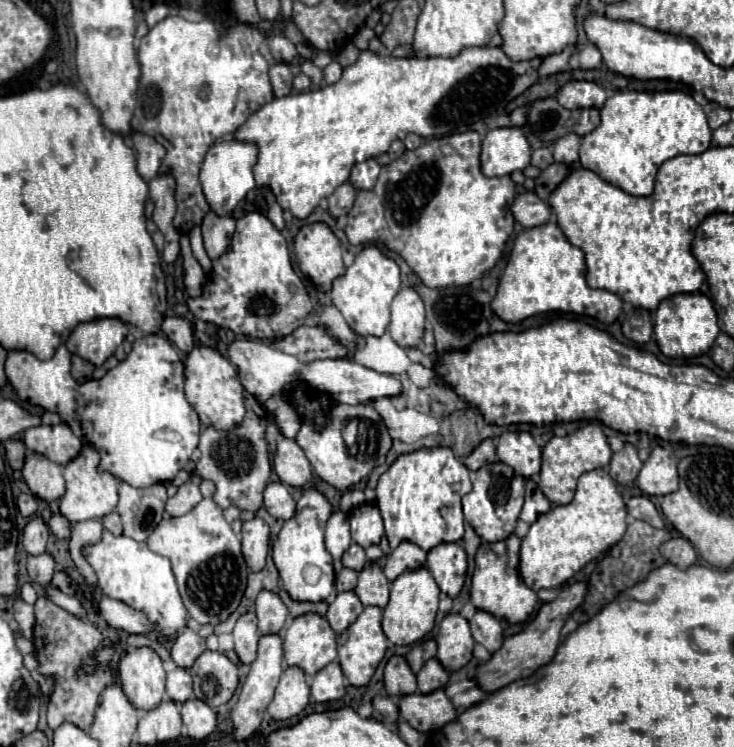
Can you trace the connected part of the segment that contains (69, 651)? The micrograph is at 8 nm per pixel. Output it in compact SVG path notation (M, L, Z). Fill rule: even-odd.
M39 597L35 603L35 651L37 651L37 661L39 661L39 671L45 675L53 675L57 679L55 691L49 699L49 709L47 709L47 723L51 729L57 729L61 723L73 723L79 729L87 731L93 721L93 713L99 705L99 695L111 681L109 673L109 661L113 657L113 649L103 649L97 655L99 661L99 671L95 675L79 675L77 669L79 665L93 653L93 649L103 641L103 635L97 627L91 623L85 623L77 619L75 615L67 613L65 609L57 607L51 603L47 597Z

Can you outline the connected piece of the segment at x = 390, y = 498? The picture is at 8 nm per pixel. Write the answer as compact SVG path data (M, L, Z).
M449 447L419 449L397 457L387 473L377 483L377 507L385 521L385 535L391 549L401 541L411 541L423 551L435 545L461 541L463 537L463 511L461 497L471 491L469 469L453 455Z

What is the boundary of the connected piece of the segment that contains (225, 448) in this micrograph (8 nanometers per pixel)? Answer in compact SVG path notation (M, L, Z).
M249 393L245 395L245 409L247 415L243 423L231 431L217 431L213 427L203 429L199 441L201 459L197 461L195 473L201 479L209 479L217 485L213 499L219 507L225 509L229 505L235 505L239 509L247 509L255 513L263 505L263 489L271 475L271 463L269 463L269 451L265 439L267 413L259 405L259 401Z

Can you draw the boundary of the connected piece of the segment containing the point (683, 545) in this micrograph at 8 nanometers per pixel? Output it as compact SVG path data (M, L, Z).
M673 537L667 543L663 543L661 555L679 569L689 569L697 559L697 553L695 553L691 541L687 541L685 537Z

